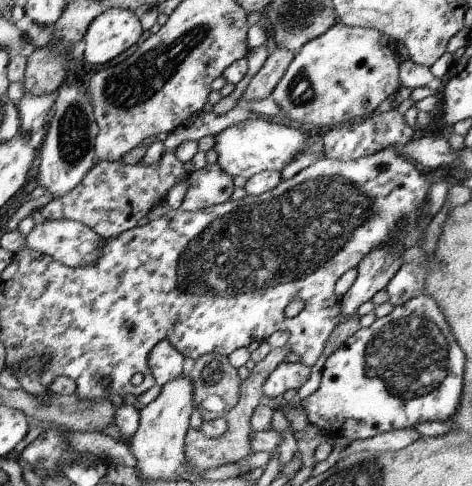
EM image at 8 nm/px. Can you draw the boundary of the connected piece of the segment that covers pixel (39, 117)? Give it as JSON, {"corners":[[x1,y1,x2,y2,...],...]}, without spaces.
{"corners":[[60,87,51,92,51,94,39,94,39,96,25,95,20,101,17,101,19,114,21,114,21,134,29,134,29,136,40,135,46,129,45,117,51,111,57,93]]}

